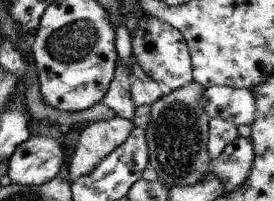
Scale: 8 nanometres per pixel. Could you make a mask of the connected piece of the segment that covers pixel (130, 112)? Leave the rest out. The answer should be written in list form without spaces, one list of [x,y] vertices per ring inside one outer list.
[[[117,58],[115,64],[115,73],[109,89],[102,99],[102,103],[114,110],[118,117],[128,120],[134,118],[136,107],[131,99],[130,85],[133,82],[133,75],[130,66],[125,65],[120,58]]]

